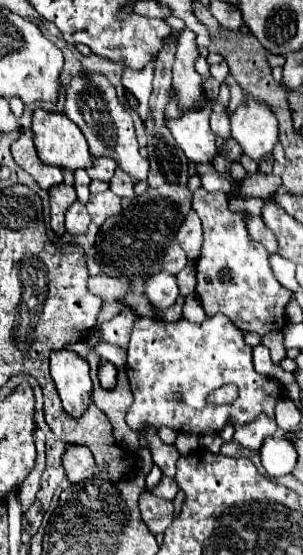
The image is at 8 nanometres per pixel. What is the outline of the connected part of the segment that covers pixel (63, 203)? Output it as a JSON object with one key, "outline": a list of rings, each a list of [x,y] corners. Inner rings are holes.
{"outline":[[[61,169],[61,171],[63,171],[63,183],[55,185],[55,189],[49,191],[49,197],[51,197],[51,229],[57,235],[63,235],[65,211],[71,207],[71,201],[77,199],[73,173],[67,173],[67,169]]]}

